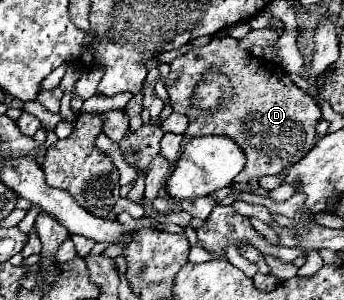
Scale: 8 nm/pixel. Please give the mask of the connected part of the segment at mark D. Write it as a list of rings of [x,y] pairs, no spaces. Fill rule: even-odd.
[[[232,36],[212,38],[206,46],[174,58],[170,62],[170,70],[180,72],[180,78],[168,86],[168,96],[172,100],[172,110],[188,116],[186,136],[196,138],[206,134],[224,134],[234,138],[246,152],[246,166],[234,178],[234,182],[246,184],[252,178],[278,174],[282,168],[296,164],[314,146],[316,124],[322,118],[316,100],[298,88],[282,68],[246,52],[240,46],[240,40]],[[212,64],[232,80],[236,94],[220,110],[204,112],[190,104],[190,96],[196,82],[200,82],[204,68]]]

